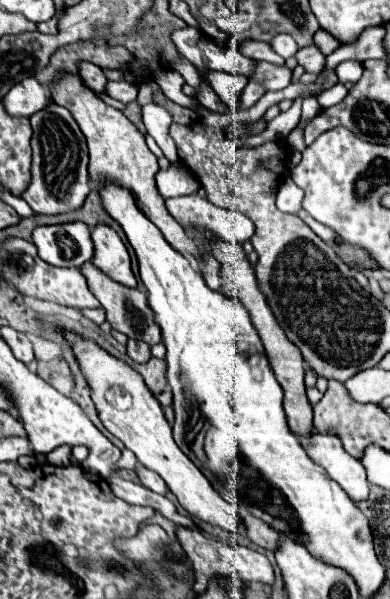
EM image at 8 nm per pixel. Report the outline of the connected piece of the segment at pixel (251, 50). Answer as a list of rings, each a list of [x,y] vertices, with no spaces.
[[[243,42],[241,46],[241,52],[245,56],[249,56],[251,60],[257,60],[257,62],[273,62],[273,64],[285,64],[285,58],[281,58],[279,54],[273,52],[273,48],[267,44],[267,42]]]

